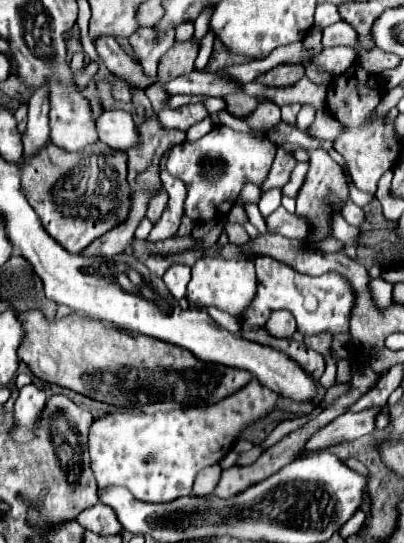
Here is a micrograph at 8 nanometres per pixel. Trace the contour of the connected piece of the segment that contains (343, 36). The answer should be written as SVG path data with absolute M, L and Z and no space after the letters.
M334 23L330 27L324 29L324 37L322 37L322 45L324 47L334 47L334 45L358 45L354 29L348 23Z

